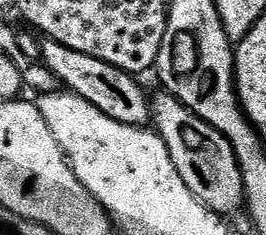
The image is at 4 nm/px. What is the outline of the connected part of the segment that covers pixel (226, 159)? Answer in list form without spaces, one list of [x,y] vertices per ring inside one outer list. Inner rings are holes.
[[[153,92],[149,104],[152,127],[163,138],[163,146],[167,146],[167,154],[171,154],[171,162],[175,162],[175,170],[179,170],[179,178],[183,178],[187,190],[222,218],[230,218],[240,208],[242,211],[246,207],[245,183],[231,142],[170,92]]]

